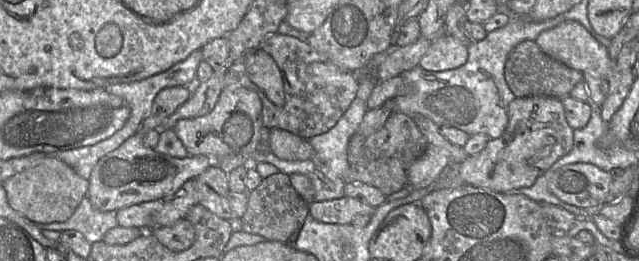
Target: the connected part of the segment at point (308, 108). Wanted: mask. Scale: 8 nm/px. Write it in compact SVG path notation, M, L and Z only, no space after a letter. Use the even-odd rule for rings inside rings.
M273 33L260 43L258 49L245 52L228 68L224 88L244 87L256 92L262 101L263 125L268 129L279 128L308 140L333 128L357 95L358 72L341 70L314 50L307 40ZM258 49L269 53L281 70L285 94L283 106L275 105L247 74L247 61Z

